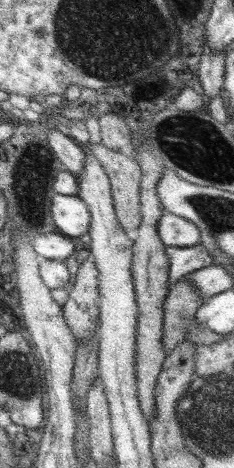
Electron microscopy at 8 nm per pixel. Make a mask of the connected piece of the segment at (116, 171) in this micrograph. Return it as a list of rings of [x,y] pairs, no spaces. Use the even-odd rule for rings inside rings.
[[[101,144],[89,148],[108,175],[117,220],[125,232],[137,228],[141,220],[139,164],[133,156],[108,150]]]

